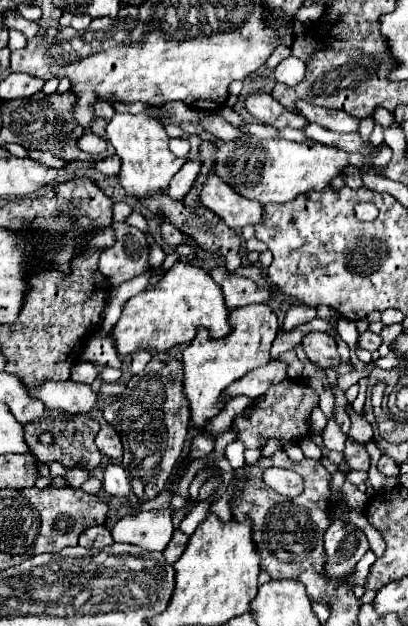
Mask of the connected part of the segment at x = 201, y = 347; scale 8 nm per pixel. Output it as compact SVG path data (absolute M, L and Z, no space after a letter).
M250 304L246 308L234 308L228 314L232 332L224 338L210 338L206 328L198 328L196 338L184 350L184 394L190 400L190 418L194 426L204 426L216 416L224 404L218 402L222 390L242 378L248 370L270 362L270 346L278 334L278 320L268 304Z

